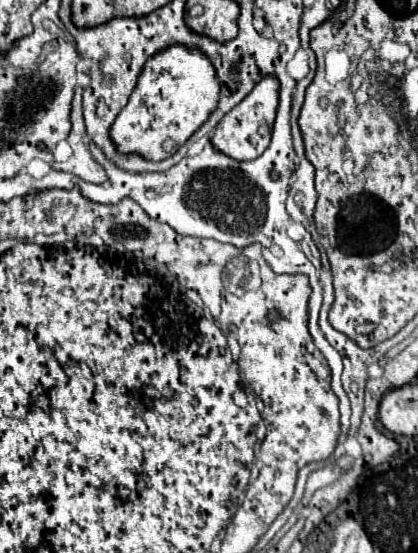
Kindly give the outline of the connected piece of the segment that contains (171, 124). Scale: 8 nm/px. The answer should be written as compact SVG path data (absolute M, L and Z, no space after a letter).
M170 45L146 61L128 105L110 129L112 141L120 153L138 153L150 161L162 161L174 155L208 121L218 105L218 93L220 83L212 61L196 47Z

